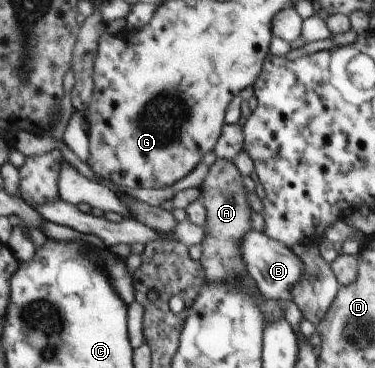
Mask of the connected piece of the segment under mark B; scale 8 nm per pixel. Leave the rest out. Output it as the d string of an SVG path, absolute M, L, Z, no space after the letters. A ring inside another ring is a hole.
M251 229L243 238L241 253L248 268L248 275L255 281L263 297L272 300L283 299L283 301L293 299L292 289L301 281L304 263L292 248L263 232Z

